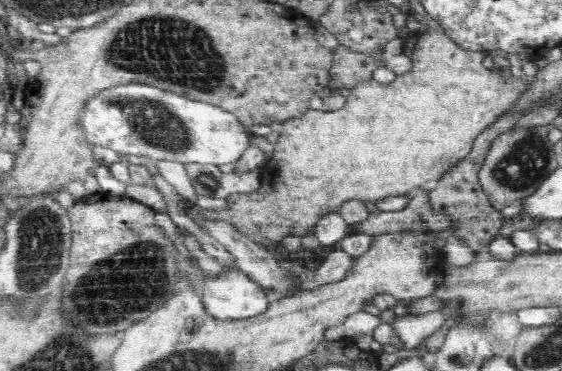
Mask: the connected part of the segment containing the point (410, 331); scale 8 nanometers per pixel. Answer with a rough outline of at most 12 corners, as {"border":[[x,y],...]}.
{"border":[[459,304],[417,316],[406,313],[390,322],[410,351],[444,325]]}

